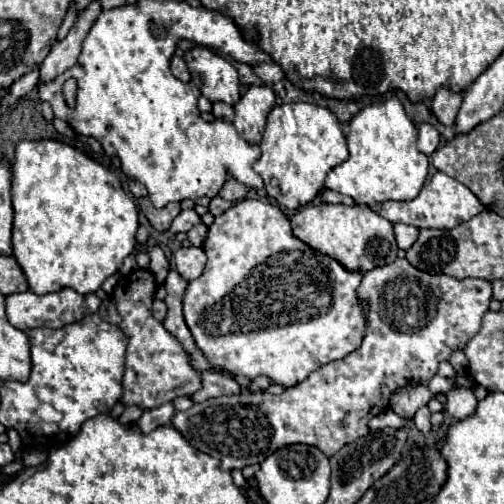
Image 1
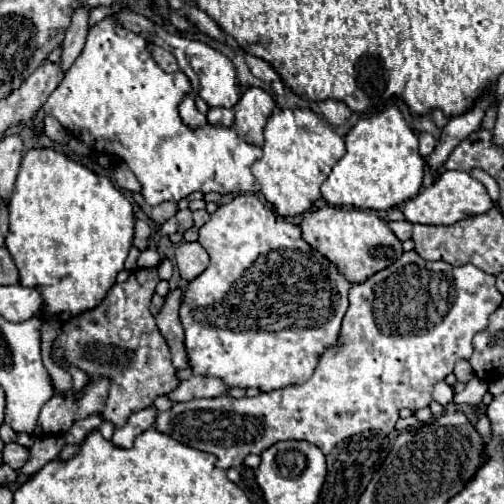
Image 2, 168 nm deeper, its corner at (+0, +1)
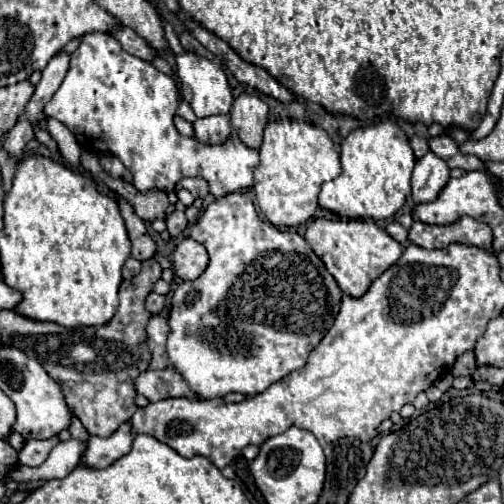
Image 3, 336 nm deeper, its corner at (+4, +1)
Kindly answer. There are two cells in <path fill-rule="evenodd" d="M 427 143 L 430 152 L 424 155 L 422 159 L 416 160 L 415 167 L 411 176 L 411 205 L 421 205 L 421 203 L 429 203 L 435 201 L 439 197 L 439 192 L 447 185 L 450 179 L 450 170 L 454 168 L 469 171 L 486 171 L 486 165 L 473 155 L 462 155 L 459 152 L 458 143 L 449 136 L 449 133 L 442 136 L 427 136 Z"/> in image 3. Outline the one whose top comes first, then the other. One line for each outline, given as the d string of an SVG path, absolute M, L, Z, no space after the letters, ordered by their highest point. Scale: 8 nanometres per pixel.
M449 133L442 136L427 136L427 143L432 154L443 159L447 163L449 170L458 168L466 172L469 171L486 171L486 165L473 155L462 155L459 152L458 143L449 136Z
M431 152L416 160L411 176L411 205L435 201L447 185L449 173L447 163Z

